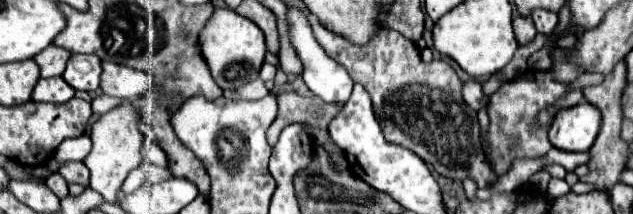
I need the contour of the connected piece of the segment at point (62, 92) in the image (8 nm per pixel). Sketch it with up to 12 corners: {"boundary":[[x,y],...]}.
{"boundary":[[62,77],[40,79],[34,101],[64,103],[74,89]]}

